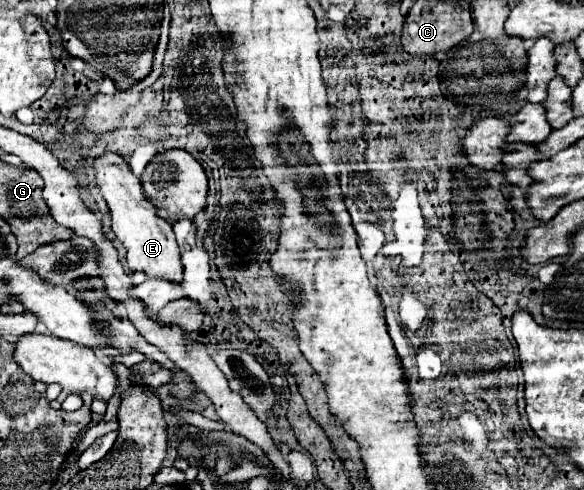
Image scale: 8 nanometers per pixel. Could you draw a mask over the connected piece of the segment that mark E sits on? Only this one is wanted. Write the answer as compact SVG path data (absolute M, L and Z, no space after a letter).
M105 151L101 157L93 161L97 187L107 201L107 207L113 217L113 231L117 239L127 249L127 265L131 271L145 271L149 277L163 277L169 281L183 279L183 265L181 265L181 249L175 241L173 225L157 215L153 203L143 195L141 179L131 171L129 163L113 153Z

